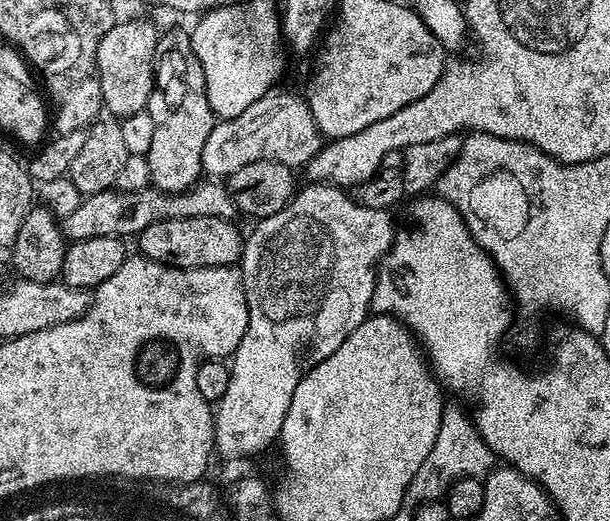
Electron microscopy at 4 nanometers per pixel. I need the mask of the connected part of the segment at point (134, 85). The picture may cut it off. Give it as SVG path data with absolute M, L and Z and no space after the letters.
M125 19L114 22L97 50L95 77L103 89L104 110L118 120L144 112L155 86L155 60L158 58L159 30L149 19Z

